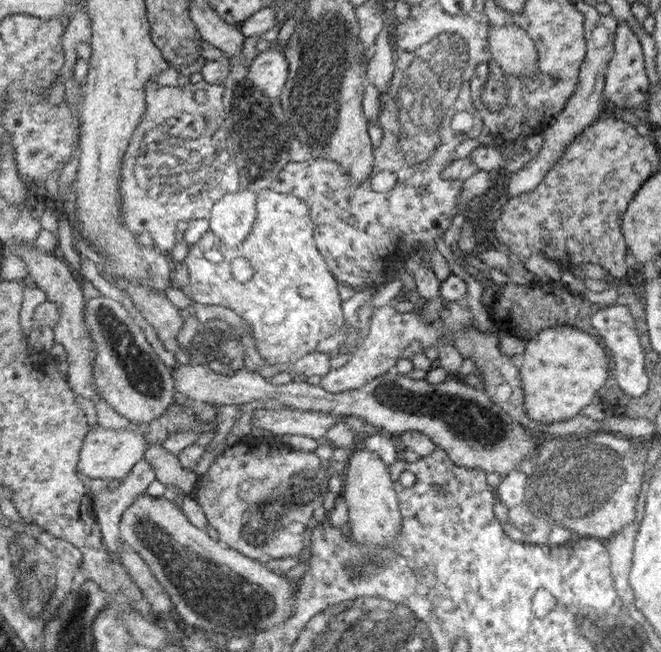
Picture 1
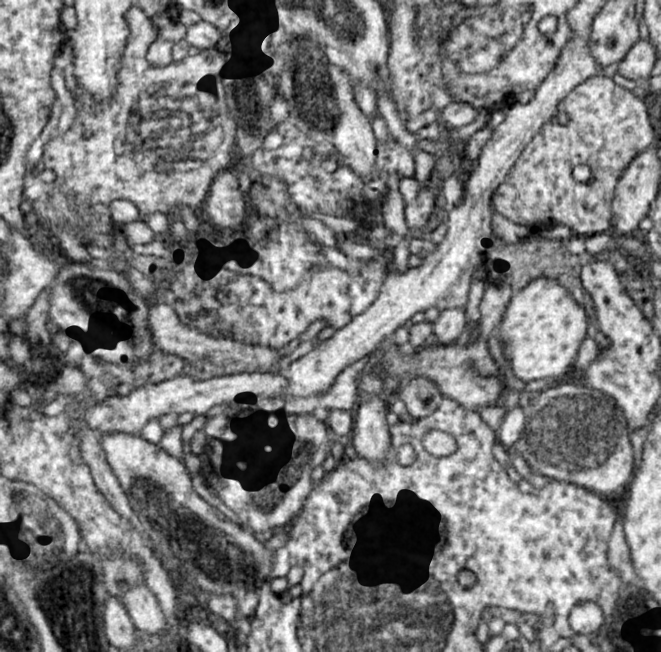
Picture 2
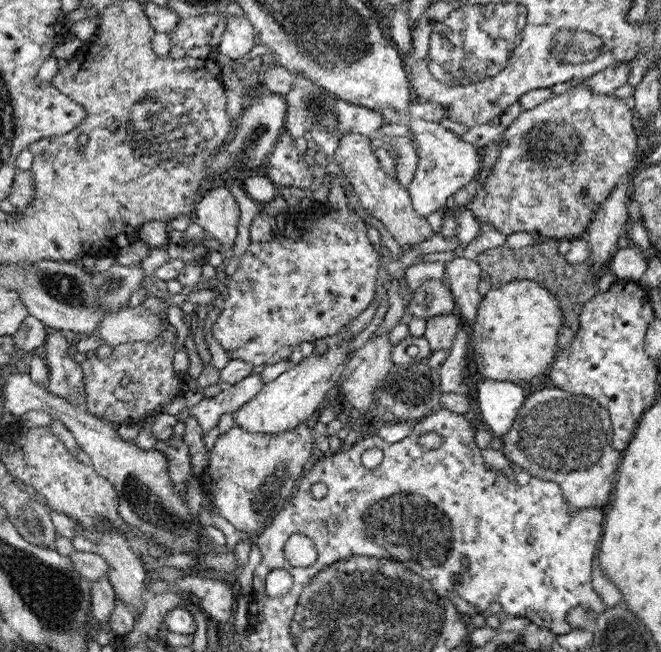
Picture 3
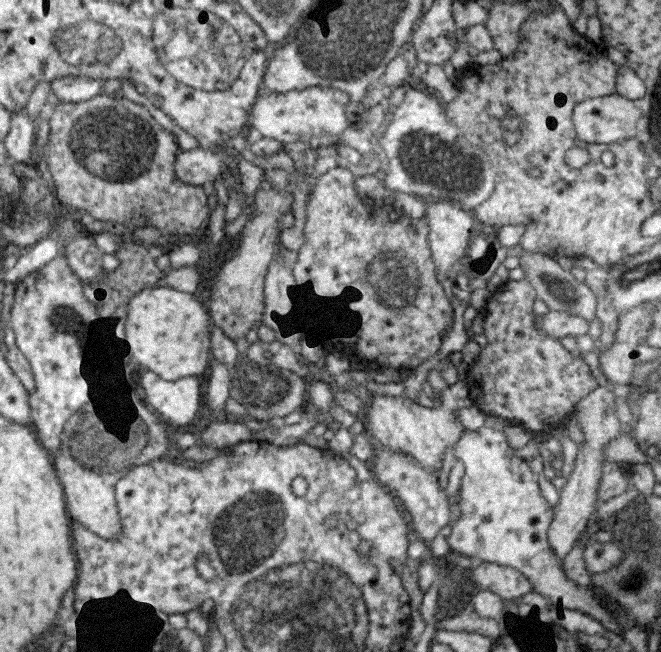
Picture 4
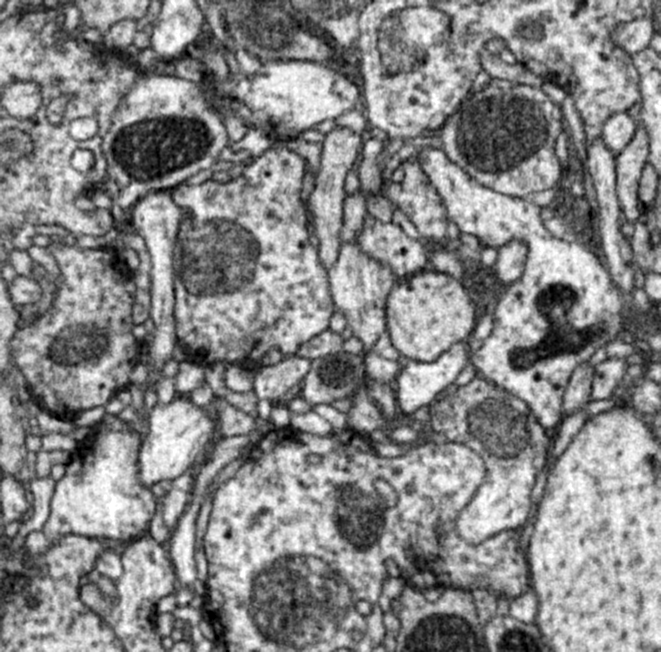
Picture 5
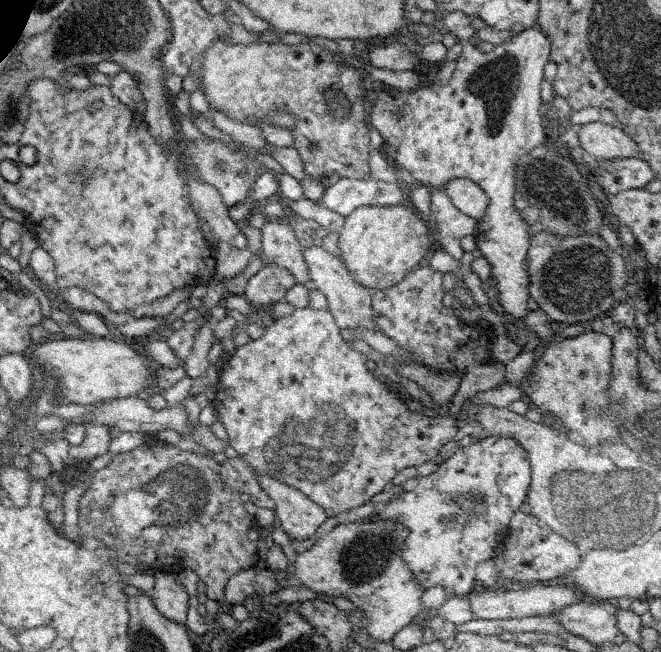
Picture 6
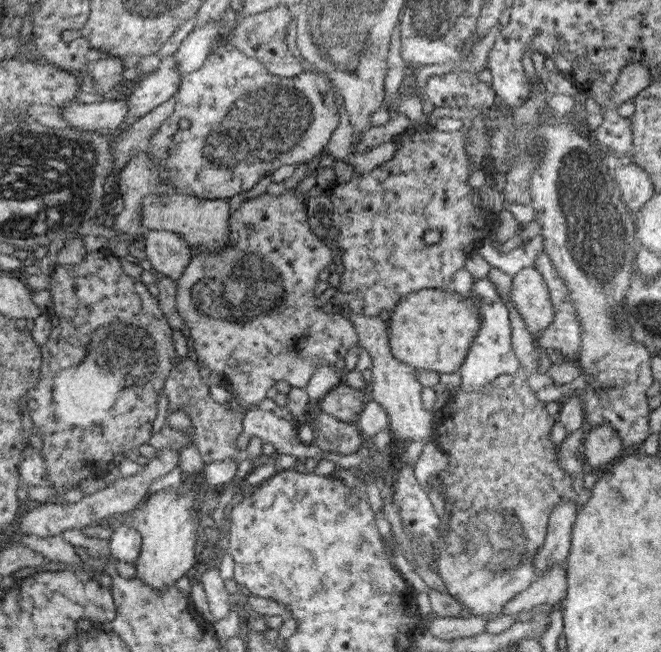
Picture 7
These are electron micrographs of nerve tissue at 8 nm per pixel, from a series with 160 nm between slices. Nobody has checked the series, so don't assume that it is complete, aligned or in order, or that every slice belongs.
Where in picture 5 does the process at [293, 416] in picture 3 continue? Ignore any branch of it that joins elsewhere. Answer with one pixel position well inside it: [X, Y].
[178, 430]

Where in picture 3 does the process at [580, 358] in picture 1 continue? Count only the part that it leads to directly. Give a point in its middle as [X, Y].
[517, 327]

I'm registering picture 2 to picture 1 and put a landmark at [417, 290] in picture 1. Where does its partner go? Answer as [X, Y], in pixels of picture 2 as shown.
[419, 249]

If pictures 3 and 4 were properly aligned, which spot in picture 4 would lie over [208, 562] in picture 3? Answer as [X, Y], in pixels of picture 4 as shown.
[452, 562]

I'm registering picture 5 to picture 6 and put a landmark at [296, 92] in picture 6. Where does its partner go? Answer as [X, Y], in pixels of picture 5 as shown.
[484, 472]

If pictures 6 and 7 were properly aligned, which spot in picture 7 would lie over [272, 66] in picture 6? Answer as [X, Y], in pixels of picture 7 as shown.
[540, 520]

